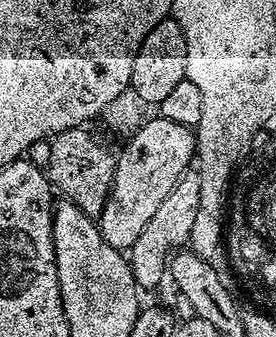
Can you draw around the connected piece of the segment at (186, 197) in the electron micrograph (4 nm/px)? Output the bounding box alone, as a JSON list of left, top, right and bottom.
[127,171,201,290]

